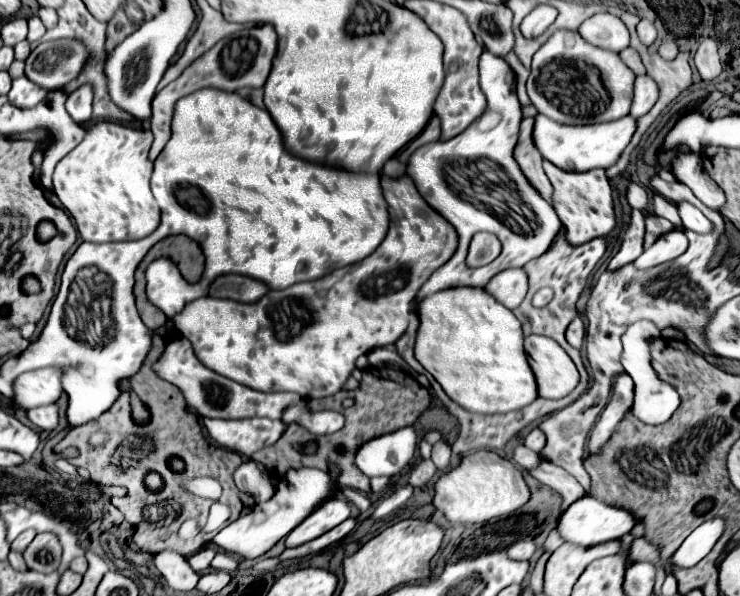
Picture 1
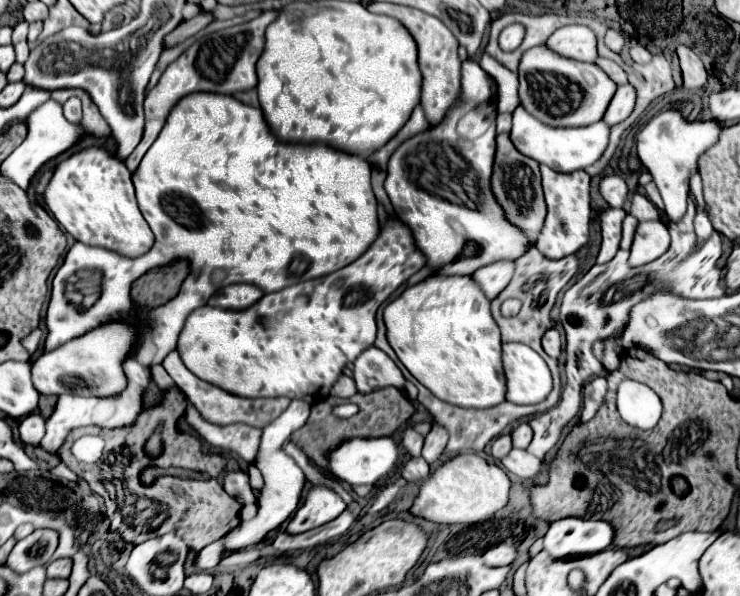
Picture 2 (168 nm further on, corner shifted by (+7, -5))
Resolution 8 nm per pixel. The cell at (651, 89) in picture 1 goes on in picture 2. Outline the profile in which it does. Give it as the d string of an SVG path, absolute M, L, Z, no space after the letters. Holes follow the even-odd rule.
M630 83L618 85L618 93L614 95L614 101L610 103L610 109L606 111L604 121L608 125L622 123L626 117L630 117L630 113L634 111L634 105L636 105L636 89Z

